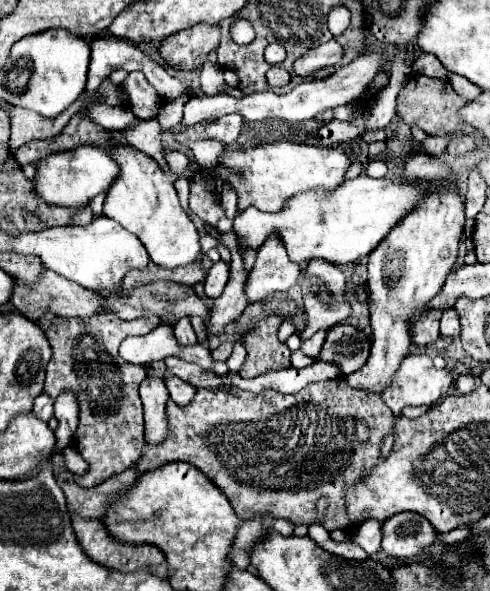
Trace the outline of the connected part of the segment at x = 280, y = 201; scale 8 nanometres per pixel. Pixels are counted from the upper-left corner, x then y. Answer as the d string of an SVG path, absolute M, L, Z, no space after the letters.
M286 140L248 150L226 150L220 162L240 170L240 174L244 176L244 180L236 180L236 184L232 184L238 192L240 212L248 206L262 208L264 212L280 212L292 196L312 190L326 190L328 194L332 194L344 182L344 174L352 164L350 156L342 148L308 146Z

